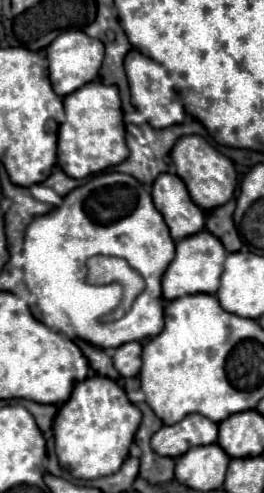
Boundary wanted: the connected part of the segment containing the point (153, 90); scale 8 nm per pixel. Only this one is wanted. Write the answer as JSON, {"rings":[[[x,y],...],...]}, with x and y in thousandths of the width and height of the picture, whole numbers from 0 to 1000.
{"rings":[[[500,99],[470,120],[470,136],[477,136],[492,185],[500,185],[500,213],[553,237],[553,245],[583,262],[621,262],[621,258],[674,254],[697,245],[697,213],[667,193],[652,160],[636,156],[629,140],[606,128],[591,128],[568,116],[545,116],[530,103]]]}

